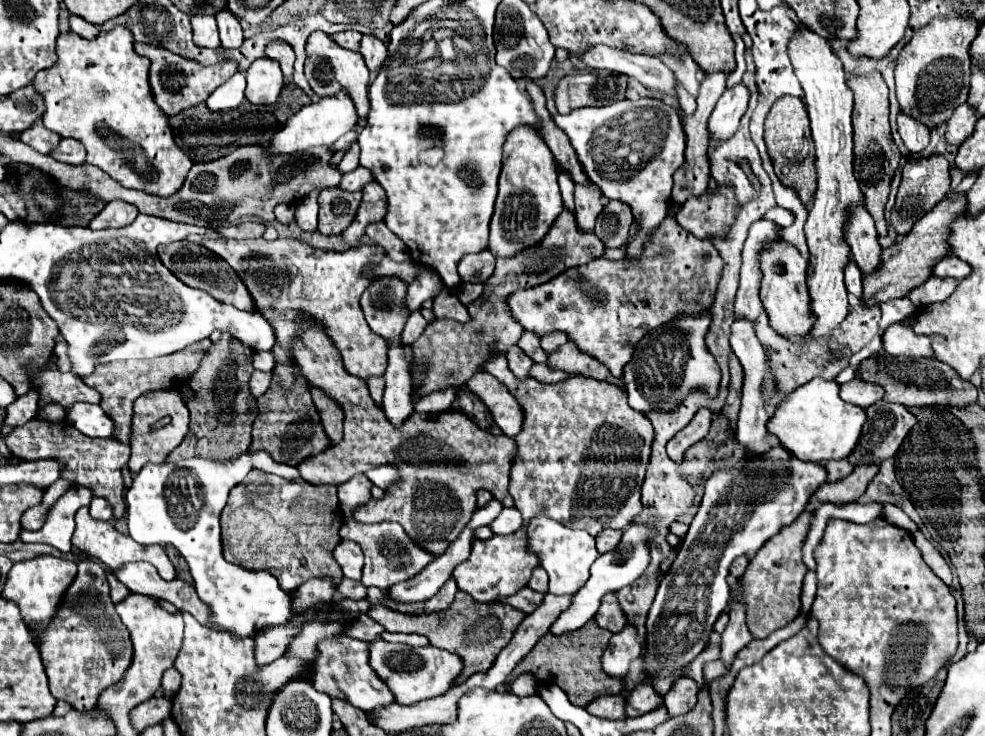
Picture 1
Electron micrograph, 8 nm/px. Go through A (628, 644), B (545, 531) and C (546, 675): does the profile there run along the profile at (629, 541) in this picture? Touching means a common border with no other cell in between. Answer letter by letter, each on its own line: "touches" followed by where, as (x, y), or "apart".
A: apart
B: touches (589, 575)
C: touches (571, 631)

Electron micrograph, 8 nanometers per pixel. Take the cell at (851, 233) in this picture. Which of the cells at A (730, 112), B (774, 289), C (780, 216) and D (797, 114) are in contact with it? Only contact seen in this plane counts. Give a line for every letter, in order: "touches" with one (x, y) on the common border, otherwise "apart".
A: apart
B: apart
C: apart
D: apart

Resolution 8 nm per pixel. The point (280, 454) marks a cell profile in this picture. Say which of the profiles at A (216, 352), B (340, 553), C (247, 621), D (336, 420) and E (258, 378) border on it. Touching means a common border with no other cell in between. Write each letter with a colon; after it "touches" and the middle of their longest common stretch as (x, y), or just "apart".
A: touches (252, 424)
B: apart
C: touches (272, 458)
D: touches (319, 418)
E: touches (268, 386)

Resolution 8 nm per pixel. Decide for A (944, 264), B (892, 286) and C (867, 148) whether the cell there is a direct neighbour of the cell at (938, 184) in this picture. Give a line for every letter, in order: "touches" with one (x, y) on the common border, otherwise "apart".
A: apart
B: touches (923, 215)
C: touches (888, 223)

